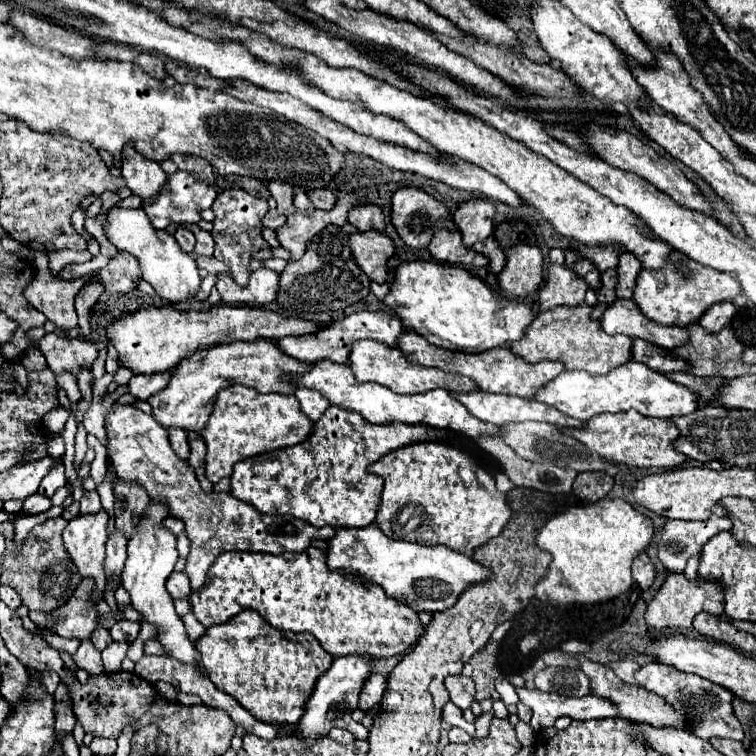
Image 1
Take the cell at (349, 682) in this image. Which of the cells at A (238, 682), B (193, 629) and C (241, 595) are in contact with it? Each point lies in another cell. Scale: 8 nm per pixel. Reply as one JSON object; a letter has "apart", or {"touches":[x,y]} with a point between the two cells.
{"A":{"touches":[313,691]},"B":"apart","C":{"touches":[356,654]}}

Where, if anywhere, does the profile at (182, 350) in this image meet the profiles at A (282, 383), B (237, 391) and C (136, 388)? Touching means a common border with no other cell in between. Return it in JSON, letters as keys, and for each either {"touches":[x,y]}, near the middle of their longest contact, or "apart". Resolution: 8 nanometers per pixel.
{"A":{"touches":[223,343]},"B":"apart","C":{"touches":[153,373]}}

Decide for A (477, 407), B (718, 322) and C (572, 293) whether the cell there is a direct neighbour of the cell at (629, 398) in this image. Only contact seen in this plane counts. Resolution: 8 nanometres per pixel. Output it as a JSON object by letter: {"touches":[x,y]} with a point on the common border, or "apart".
{"A":{"touches":[556,408]},"B":"apart","C":"apart"}

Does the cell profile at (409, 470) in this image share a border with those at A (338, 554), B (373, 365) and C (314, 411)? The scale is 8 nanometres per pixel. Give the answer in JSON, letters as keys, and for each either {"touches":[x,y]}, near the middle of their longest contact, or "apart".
{"A":{"touches":[419,543]},"B":"apart","C":"apart"}

